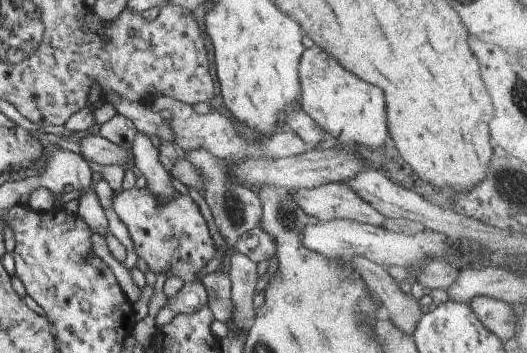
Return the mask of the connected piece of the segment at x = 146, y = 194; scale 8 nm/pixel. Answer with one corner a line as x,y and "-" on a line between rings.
133,186
113,197
111,207
126,227
137,257
144,260
149,271
180,278
184,283
200,281
196,273
214,257
217,249
206,221
188,194
176,192
170,199
161,200
148,188

